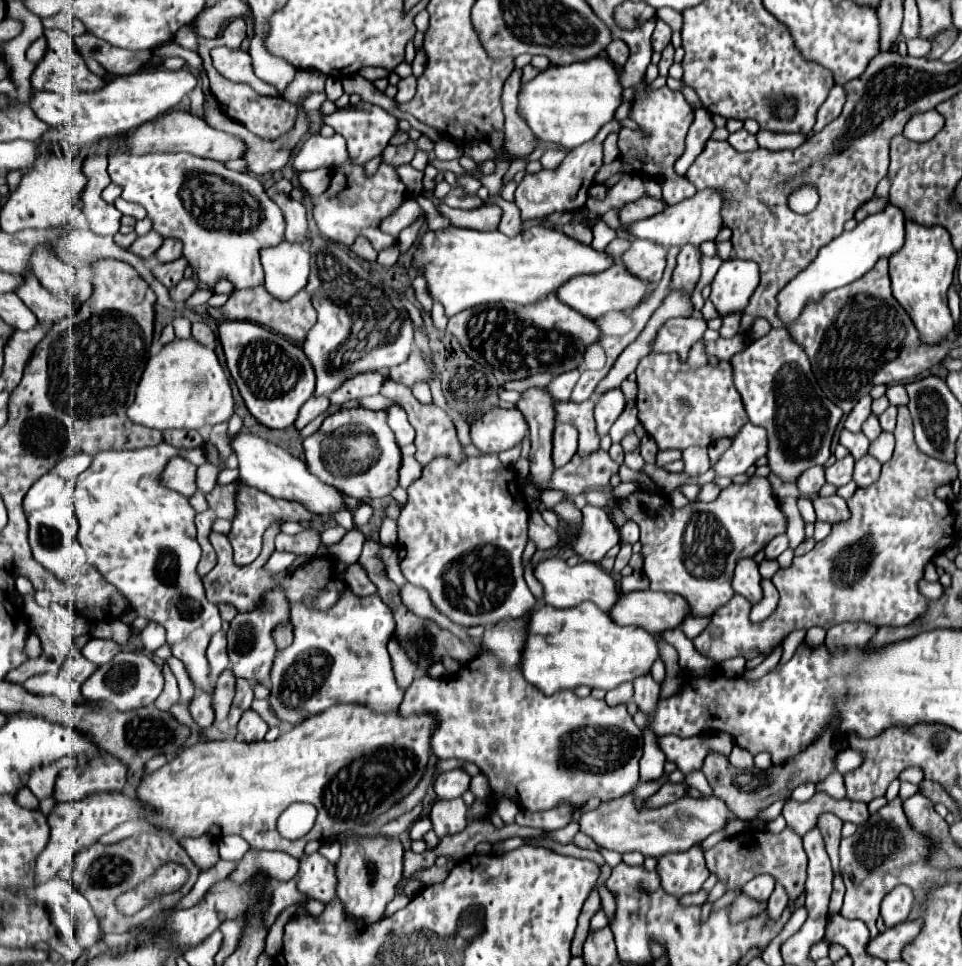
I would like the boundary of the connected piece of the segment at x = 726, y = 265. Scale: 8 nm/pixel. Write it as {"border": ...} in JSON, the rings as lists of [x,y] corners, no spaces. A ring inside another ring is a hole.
{"border":[[[727,259],[721,263],[711,283],[709,299],[713,301],[719,315],[727,315],[731,311],[743,311],[757,283],[759,283],[759,269],[755,263],[743,259]]]}

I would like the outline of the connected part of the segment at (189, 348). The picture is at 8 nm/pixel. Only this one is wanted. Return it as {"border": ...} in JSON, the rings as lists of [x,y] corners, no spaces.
{"border":[[[175,339],[167,345],[161,347],[161,351],[153,357],[149,357],[145,371],[141,375],[141,381],[135,391],[135,401],[127,409],[127,417],[133,423],[151,427],[151,429],[203,429],[203,427],[213,427],[217,423],[229,421],[233,415],[233,395],[229,381],[225,377],[225,371],[215,355],[213,349],[203,347],[195,339]]]}

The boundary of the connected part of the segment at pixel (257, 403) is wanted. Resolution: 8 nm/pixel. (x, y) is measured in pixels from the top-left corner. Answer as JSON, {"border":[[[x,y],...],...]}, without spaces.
{"border":[[[223,321],[219,325],[227,367],[235,379],[249,413],[269,429],[287,429],[295,423],[301,405],[315,391],[315,371],[303,347],[287,337],[249,321]]]}

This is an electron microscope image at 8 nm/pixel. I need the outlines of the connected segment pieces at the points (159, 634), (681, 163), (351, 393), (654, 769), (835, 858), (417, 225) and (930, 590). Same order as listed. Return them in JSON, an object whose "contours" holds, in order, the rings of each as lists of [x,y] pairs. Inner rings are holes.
{"contours":[[[[149,623],[143,631],[141,631],[141,639],[143,639],[143,645],[149,653],[155,653],[161,645],[165,645],[165,629],[157,623]]],[[[699,107],[699,109],[695,111],[695,121],[693,121],[693,125],[691,125],[689,131],[687,131],[687,139],[685,139],[685,145],[687,145],[687,147],[685,147],[685,153],[683,153],[681,159],[675,163],[675,171],[677,171],[679,175],[685,175],[687,169],[693,165],[693,161],[697,159],[697,155],[703,151],[705,143],[709,141],[713,129],[715,129],[715,125],[713,125],[713,119],[711,119],[709,111],[703,109],[703,107]]],[[[365,371],[365,373],[353,375],[351,379],[347,379],[347,383],[337,387],[329,395],[329,399],[331,399],[331,403],[343,403],[343,401],[349,401],[349,399],[377,395],[379,393],[379,383],[383,383],[383,373]]],[[[647,727],[643,729],[643,739],[645,739],[645,751],[641,757],[641,781],[653,781],[663,775],[665,755],[655,745],[657,737],[651,735],[651,731],[647,731]]],[[[831,813],[819,817],[817,821],[817,827],[825,839],[825,845],[827,845],[827,853],[831,857],[831,863],[833,863],[833,871],[839,873],[839,841],[841,841],[841,827],[843,827],[843,821]]],[[[422,217],[399,234],[400,255],[404,254],[415,243],[419,230],[425,222],[426,218]]],[[[921,579],[921,581],[919,581],[919,593],[921,593],[923,597],[927,597],[927,599],[937,599],[937,597],[939,597],[939,591],[943,591],[943,587],[941,587],[939,581],[937,581],[937,583],[929,583],[927,579]]]]}

